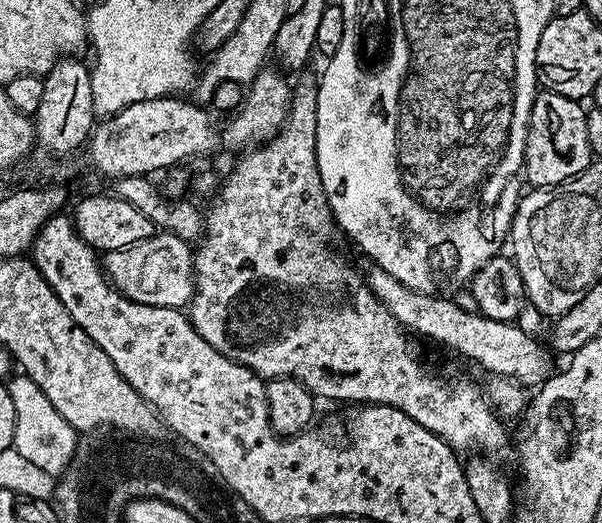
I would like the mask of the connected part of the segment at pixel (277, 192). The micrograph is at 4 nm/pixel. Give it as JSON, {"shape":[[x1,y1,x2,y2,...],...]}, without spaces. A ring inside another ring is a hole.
{"shape":[[315,78,304,79,300,84,295,84,292,92,292,106,288,112,287,120,283,127,271,139,245,150,239,156,236,168,228,175,228,180,219,184,214,198,211,200,212,208,207,208,204,220,204,234,199,240,194,251,194,270,196,273,196,291,192,294,192,301,186,314,191,319,194,329,218,353,230,357,238,365,250,369,255,375,267,381,276,379,280,375,288,375,306,385,313,396,324,399,341,399,347,405,371,405,381,403,387,407,398,409,406,413,418,425,430,429,439,439,445,439,457,452,472,451,468,453,483,453,485,456,500,455,508,443,508,435,504,432,505,424,498,418,495,410,490,406,485,394,475,387,468,379,447,379,444,375,431,375,424,368,422,360,416,356,412,348,409,332,401,327,399,321,389,313,384,304,376,298,376,292,367,282,360,280,360,275,348,263,343,263,334,252,328,248,328,238,334,231,332,210,328,204,326,193,322,189,322,177,318,173,318,159,316,157,316,122,318,121,318,97,316,89,318,83]]}

